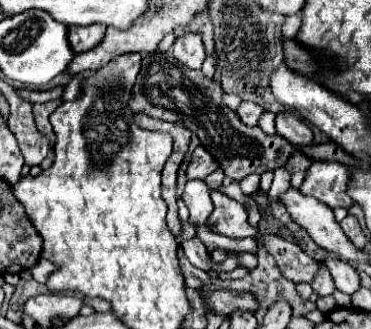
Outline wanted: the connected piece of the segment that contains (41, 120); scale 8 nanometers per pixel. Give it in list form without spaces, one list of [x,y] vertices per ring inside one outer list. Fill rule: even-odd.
[[[52,100],[52,102],[46,102],[46,104],[34,104],[34,106],[32,106],[34,122],[36,122],[40,134],[48,138],[48,142],[50,142],[50,150],[52,150],[52,146],[54,146],[54,132],[52,132],[52,126],[50,126],[48,116],[50,116],[60,104],[62,104],[62,100]]]

